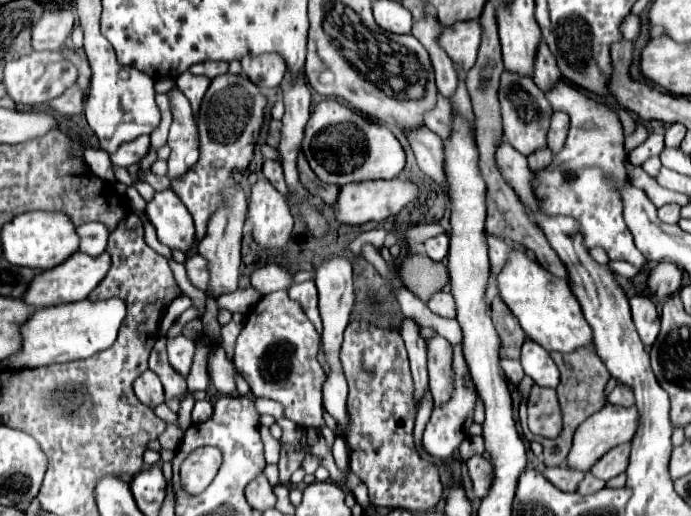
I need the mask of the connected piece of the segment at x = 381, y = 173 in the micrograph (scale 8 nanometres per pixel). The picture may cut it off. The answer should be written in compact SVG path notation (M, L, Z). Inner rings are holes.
M325 99L313 109L301 149L313 173L323 183L333 185L367 179L393 179L405 167L405 153L397 137L385 125L369 121L337 99Z

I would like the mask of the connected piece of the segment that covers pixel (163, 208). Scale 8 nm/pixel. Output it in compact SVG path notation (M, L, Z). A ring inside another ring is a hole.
M171 189L155 193L153 201L147 203L147 217L155 225L163 245L183 253L191 251L197 241L193 219Z

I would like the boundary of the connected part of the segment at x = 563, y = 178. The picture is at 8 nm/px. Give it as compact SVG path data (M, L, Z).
M557 83L547 93L553 109L561 109L570 117L569 135L561 153L553 163L535 175L533 189L539 205L549 215L571 215L579 221L587 249L603 247L611 261L629 261L637 269L645 265L643 253L633 245L633 235L623 221L623 201L615 183L627 183L627 153L623 147L623 125L619 117L603 103L585 97L579 89Z

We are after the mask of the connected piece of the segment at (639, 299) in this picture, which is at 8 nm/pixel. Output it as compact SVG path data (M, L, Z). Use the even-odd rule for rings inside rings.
M635 295L629 299L631 303L631 315L633 315L633 323L637 327L637 333L643 341L645 347L651 347L653 341L659 335L659 327L661 327L661 319L657 313L655 303L645 297L645 295Z

